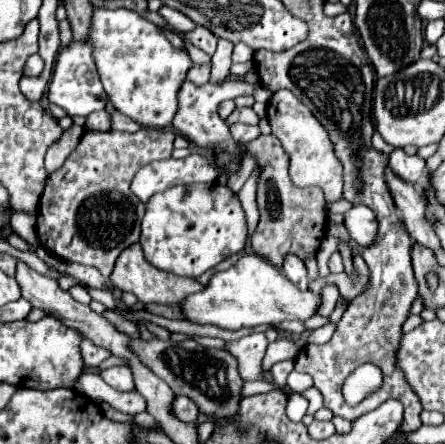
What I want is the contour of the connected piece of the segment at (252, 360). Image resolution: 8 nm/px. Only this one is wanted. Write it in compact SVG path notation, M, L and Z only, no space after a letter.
M252 333L246 335L238 341L228 341L226 351L236 357L240 377L244 381L264 381L264 369L262 369L262 359L268 347L268 339L264 333Z

